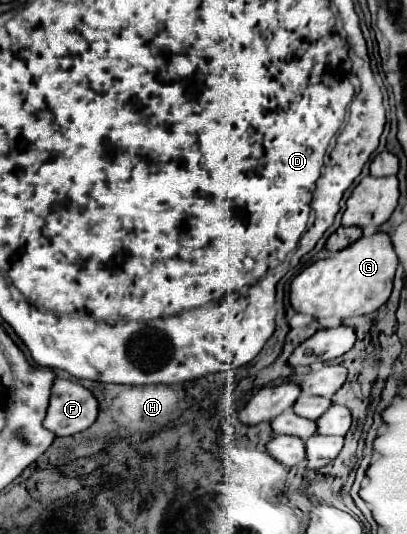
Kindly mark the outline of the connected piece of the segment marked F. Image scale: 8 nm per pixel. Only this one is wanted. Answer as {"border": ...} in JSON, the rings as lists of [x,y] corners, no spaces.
{"border":[[[54,379],[44,427],[58,437],[88,429],[98,415],[98,401],[90,389],[70,379]]]}

